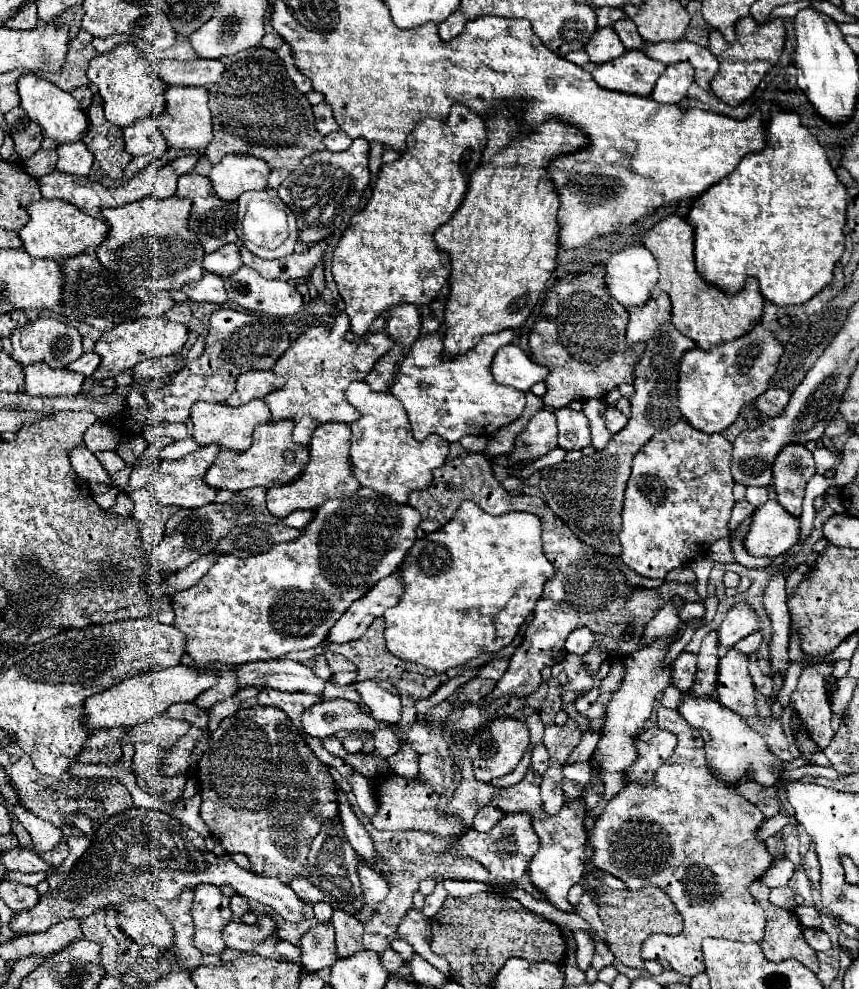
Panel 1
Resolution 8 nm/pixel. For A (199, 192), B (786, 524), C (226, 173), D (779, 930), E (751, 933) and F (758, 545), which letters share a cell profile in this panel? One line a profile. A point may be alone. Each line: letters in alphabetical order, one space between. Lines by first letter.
A
B F
C
D
E

